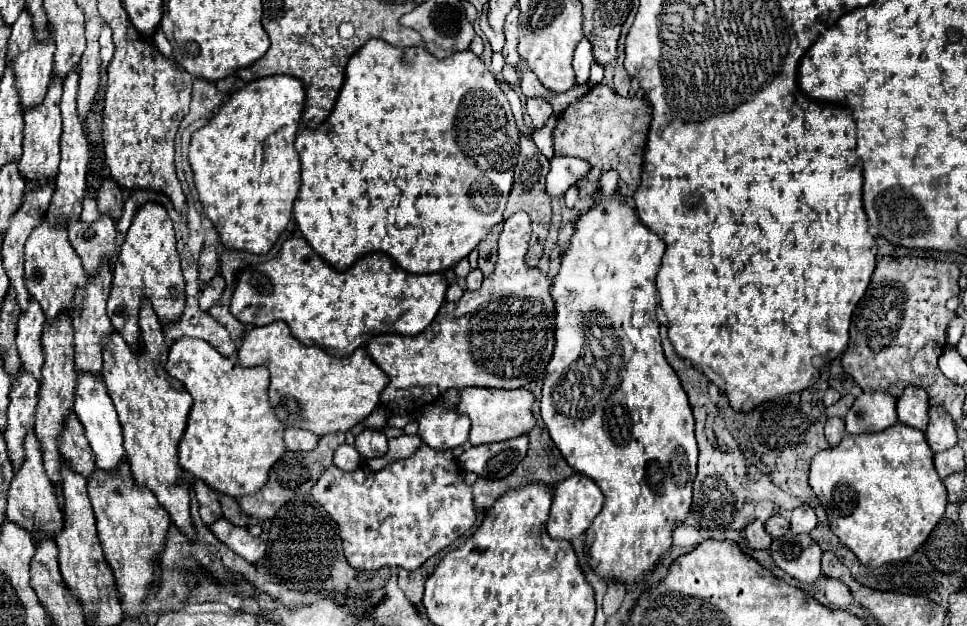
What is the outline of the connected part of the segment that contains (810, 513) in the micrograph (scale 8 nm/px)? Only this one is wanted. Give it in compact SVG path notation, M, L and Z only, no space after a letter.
M804 503L792 511L792 519L790 519L792 533L810 533L816 527L816 523L818 523L818 519L810 505Z

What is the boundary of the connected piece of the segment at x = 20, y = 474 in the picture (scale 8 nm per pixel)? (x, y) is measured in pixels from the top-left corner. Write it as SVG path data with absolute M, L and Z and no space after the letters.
M28 433L28 437L24 439L24 449L26 449L26 459L24 459L22 467L16 471L10 491L8 491L6 519L20 525L22 529L26 529L32 537L54 539L62 529L62 511L58 509L58 499L54 493L54 487L44 471L42 451L40 451L40 445L38 445L38 439L34 433Z

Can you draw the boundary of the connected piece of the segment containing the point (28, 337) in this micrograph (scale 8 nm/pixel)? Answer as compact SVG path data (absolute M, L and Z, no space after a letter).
M30 299L30 307L26 313L20 315L18 321L18 335L16 345L22 359L24 371L34 375L38 381L42 381L42 365L44 365L44 351L42 351L42 331L44 331L46 319L40 311L40 305Z

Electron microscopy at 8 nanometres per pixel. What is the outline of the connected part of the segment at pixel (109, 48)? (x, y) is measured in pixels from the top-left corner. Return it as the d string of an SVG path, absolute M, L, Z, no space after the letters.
M104 25L102 33L100 33L100 59L102 59L102 65L108 65L112 61L112 55L114 55L112 31L110 31L108 25Z

